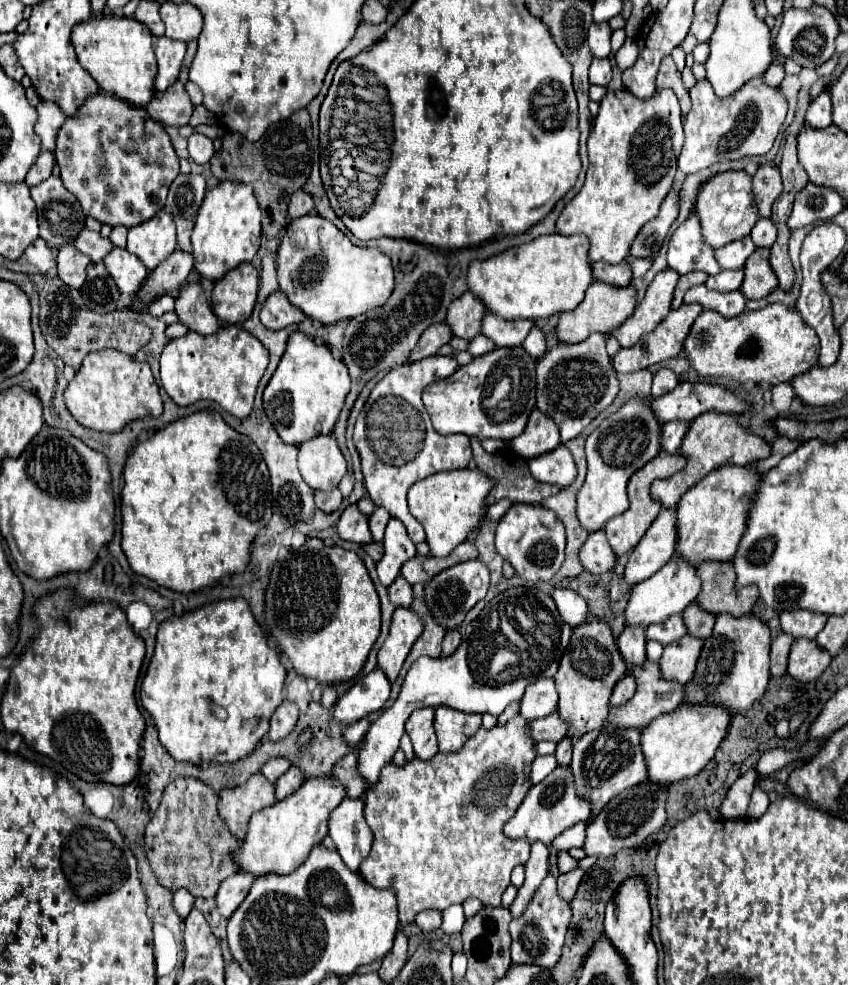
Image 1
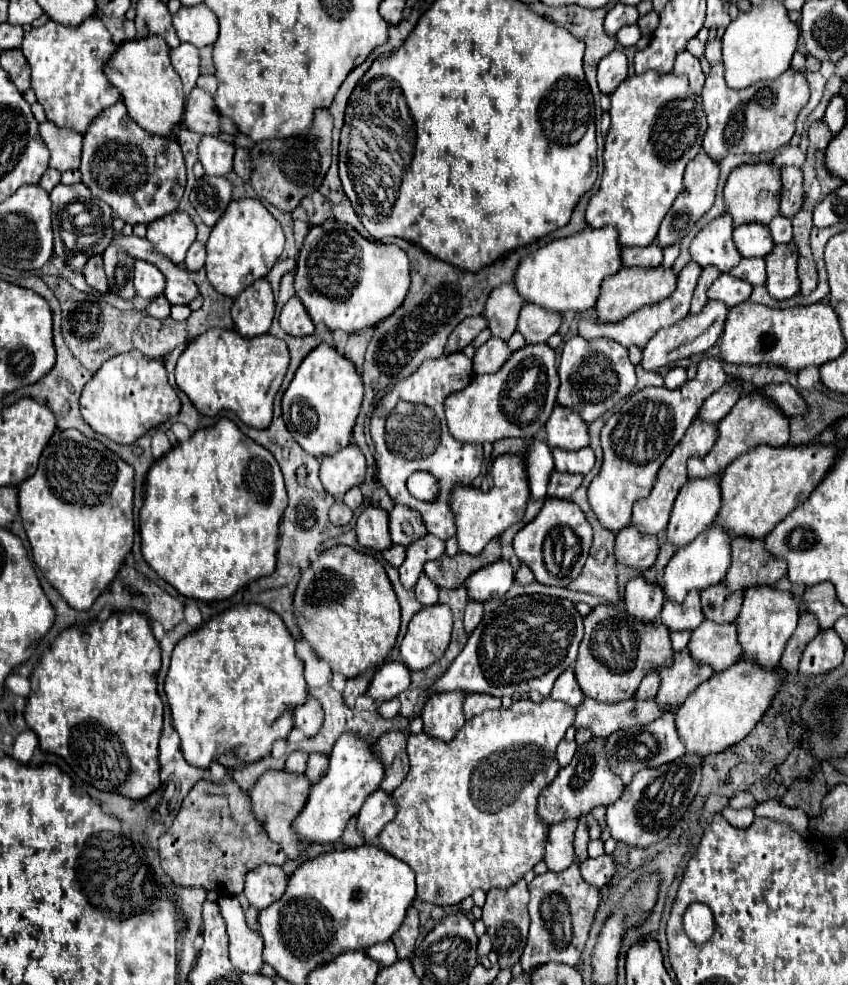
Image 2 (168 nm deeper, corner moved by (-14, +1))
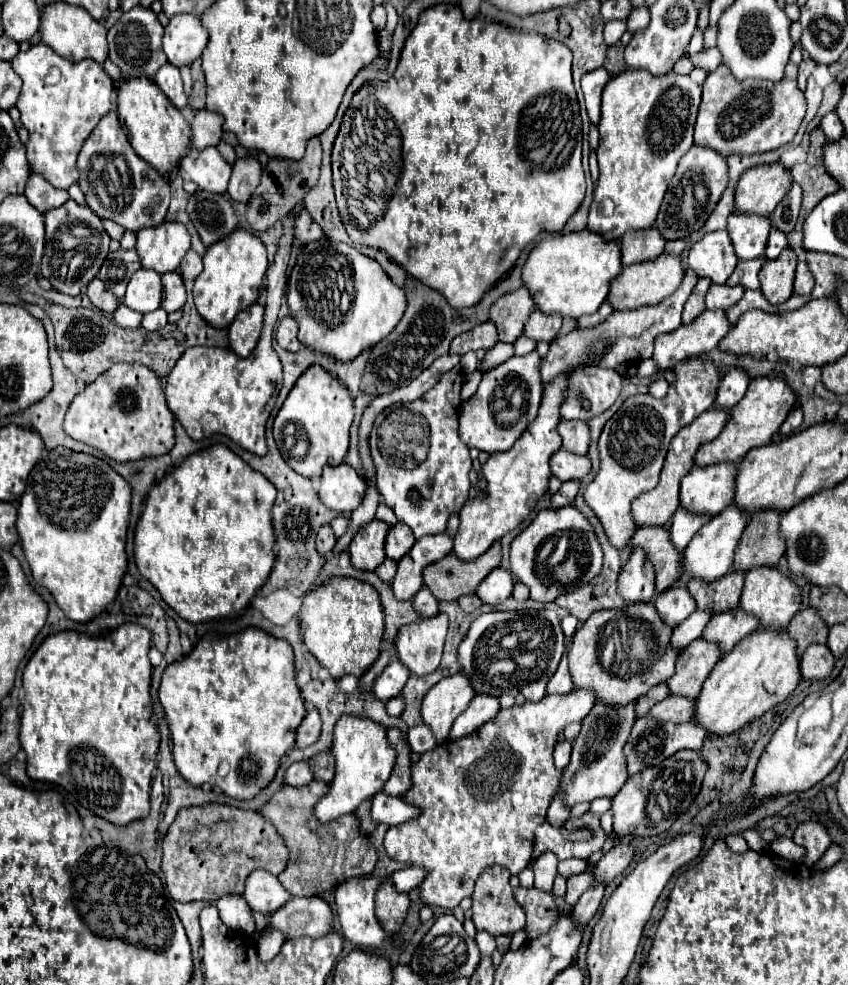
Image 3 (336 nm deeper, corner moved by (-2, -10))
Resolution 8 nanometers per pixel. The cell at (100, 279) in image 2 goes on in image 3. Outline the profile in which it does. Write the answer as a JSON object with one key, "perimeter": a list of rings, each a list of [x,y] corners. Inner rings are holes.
{"perimeter":[[[98,278],[88,284],[86,294],[88,294],[88,298],[92,300],[92,304],[94,304],[96,308],[100,308],[102,312],[114,312],[116,306],[120,304],[120,300],[114,298],[114,294],[110,294],[110,292],[106,290],[104,282],[98,280]]]}

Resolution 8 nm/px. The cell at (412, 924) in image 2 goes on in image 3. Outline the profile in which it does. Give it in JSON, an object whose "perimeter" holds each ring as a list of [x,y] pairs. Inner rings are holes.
{"perimeter":[[[382,878],[376,890],[376,918],[380,920],[382,928],[388,934],[400,932],[408,906],[410,906],[408,894],[398,894],[398,890],[394,890],[394,886],[390,886],[390,882]]]}

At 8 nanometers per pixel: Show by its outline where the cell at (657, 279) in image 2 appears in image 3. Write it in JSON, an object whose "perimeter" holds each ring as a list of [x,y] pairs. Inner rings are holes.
{"perimeter":[[[662,252],[658,258],[654,258],[650,262],[626,266],[622,270],[622,274],[610,284],[608,302],[614,306],[614,310],[630,310],[630,308],[646,306],[646,304],[658,304],[680,286],[684,272],[686,270],[682,266],[680,256],[668,254],[668,252]]]}

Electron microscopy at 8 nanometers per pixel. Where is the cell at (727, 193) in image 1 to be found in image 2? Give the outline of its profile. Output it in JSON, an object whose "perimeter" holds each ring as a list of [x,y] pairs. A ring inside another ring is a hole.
{"perimeter":[[[752,163],[734,169],[724,187],[726,213],[730,213],[734,223],[770,223],[778,215],[778,195],[780,195],[780,171],[770,163]]]}

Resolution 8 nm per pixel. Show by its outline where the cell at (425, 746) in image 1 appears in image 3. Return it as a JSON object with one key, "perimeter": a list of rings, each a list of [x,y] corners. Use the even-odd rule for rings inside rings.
{"perimeter":[[[456,672],[454,676],[444,678],[426,694],[422,702],[424,724],[432,728],[440,742],[444,742],[450,734],[452,722],[468,708],[474,696],[474,688],[470,686],[470,678],[466,678],[466,674]]]}

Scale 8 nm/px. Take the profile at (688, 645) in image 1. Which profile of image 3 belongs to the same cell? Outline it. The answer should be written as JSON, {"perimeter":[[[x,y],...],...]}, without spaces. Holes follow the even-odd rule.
{"perimeter":[[[734,608],[722,614],[714,614],[702,638],[722,646],[722,652],[730,652],[744,636],[748,636],[756,628],[758,628],[758,622],[754,622],[750,614],[742,614],[742,610]]]}

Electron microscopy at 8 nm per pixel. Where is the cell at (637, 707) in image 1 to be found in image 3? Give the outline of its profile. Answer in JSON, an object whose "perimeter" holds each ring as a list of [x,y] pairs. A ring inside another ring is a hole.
{"perimeter":[[[702,638],[694,640],[678,658],[676,674],[668,680],[668,688],[672,694],[696,698],[702,690],[704,680],[722,658],[718,644],[706,642]]]}

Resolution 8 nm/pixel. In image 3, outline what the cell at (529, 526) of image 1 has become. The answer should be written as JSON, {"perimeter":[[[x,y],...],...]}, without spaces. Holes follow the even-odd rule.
{"perimeter":[[[566,506],[566,508],[544,508],[536,514],[532,524],[524,528],[512,542],[510,546],[510,564],[512,564],[512,574],[518,576],[520,582],[524,582],[530,588],[530,598],[538,602],[554,602],[560,594],[566,594],[574,588],[578,588],[582,582],[588,584],[592,582],[600,572],[602,572],[602,548],[600,542],[588,522],[588,518],[576,508],[576,506]]]}

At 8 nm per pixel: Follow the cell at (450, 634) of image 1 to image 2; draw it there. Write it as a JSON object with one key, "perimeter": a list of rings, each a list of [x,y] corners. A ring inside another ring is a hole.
{"perimeter":[[[468,601],[466,613],[464,613],[464,631],[466,631],[466,635],[470,635],[470,633],[476,629],[476,625],[480,623],[480,619],[482,619],[482,609],[484,609],[482,603]]]}

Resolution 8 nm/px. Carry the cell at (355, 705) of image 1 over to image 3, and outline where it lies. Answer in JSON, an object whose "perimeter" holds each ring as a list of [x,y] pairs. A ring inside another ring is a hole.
{"perimeter":[[[398,658],[392,660],[374,682],[376,698],[380,698],[384,702],[396,698],[402,692],[402,686],[406,684],[408,676],[410,676],[410,670],[406,670],[406,666],[402,666],[402,662]]]}

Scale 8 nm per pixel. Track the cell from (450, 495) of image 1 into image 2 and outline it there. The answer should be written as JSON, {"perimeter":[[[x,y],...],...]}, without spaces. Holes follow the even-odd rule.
{"perimeter":[[[500,455],[492,463],[492,481],[494,485],[490,491],[482,491],[480,487],[454,487],[450,491],[450,509],[454,515],[456,523],[456,539],[458,539],[458,549],[470,555],[478,555],[484,545],[504,533],[512,523],[520,521],[524,515],[530,489],[526,481],[526,457],[524,455]]]}

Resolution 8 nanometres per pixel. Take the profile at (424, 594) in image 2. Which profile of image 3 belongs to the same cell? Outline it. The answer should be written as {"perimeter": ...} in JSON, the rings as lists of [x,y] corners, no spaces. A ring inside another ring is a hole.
{"perimeter":[[[424,586],[412,600],[414,608],[424,616],[424,618],[430,618],[430,616],[436,616],[440,610],[438,610],[438,600],[434,598],[434,594]]]}

